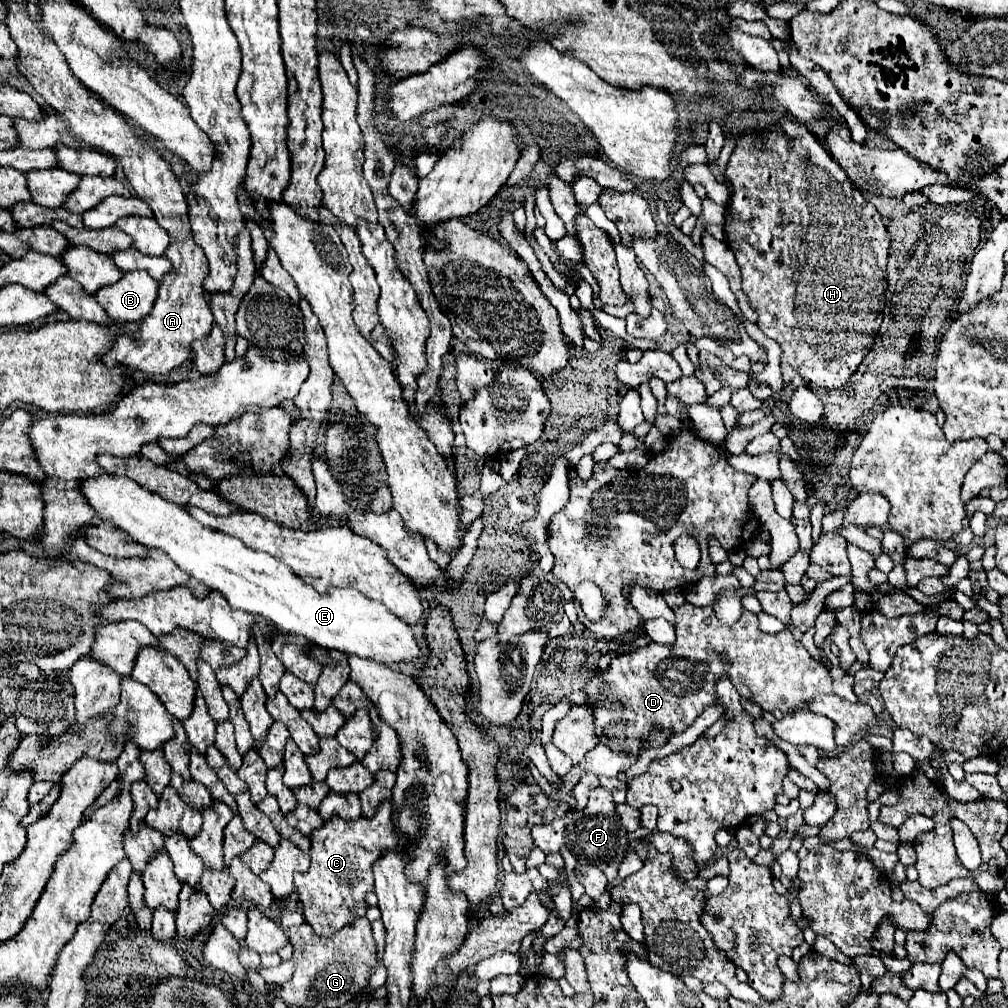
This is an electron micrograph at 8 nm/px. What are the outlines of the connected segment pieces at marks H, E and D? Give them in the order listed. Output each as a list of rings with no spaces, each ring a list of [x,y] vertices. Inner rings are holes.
[[[786,121],[786,131],[772,131],[762,139],[744,135],[728,161],[726,177],[734,185],[724,221],[726,241],[742,269],[742,289],[758,313],[758,327],[782,347],[784,383],[802,377],[816,387],[840,389],[858,371],[882,325],[890,237],[880,213],[858,195],[858,189],[844,171],[838,171],[838,163],[816,143],[816,137],[792,121]]]
[[[104,475],[82,481],[82,493],[100,519],[112,519],[134,541],[162,549],[188,575],[220,591],[232,609],[242,609],[272,621],[282,633],[302,635],[324,649],[336,649],[362,659],[376,659],[392,665],[400,661],[416,661],[420,649],[416,639],[400,617],[390,613],[356,589],[330,589],[318,593],[300,579],[286,563],[264,551],[246,547],[240,539],[214,531],[192,519],[182,507],[146,491],[128,477]]]
[[[684,603],[673,611],[676,641],[672,645],[650,643],[630,655],[612,659],[608,671],[588,667],[582,669],[582,675],[576,675],[590,703],[600,709],[600,725],[596,725],[598,739],[614,751],[636,753],[650,735],[652,723],[670,729],[674,735],[684,731],[708,705],[716,703],[714,683],[724,675],[730,677],[740,695],[756,701],[764,711],[780,709],[788,713],[788,709],[800,709],[812,697],[826,693],[858,701],[852,691],[852,675],[832,679],[828,669],[808,655],[790,629],[766,635],[758,629],[758,619],[750,611],[744,611],[730,627],[718,621],[712,607]]]

